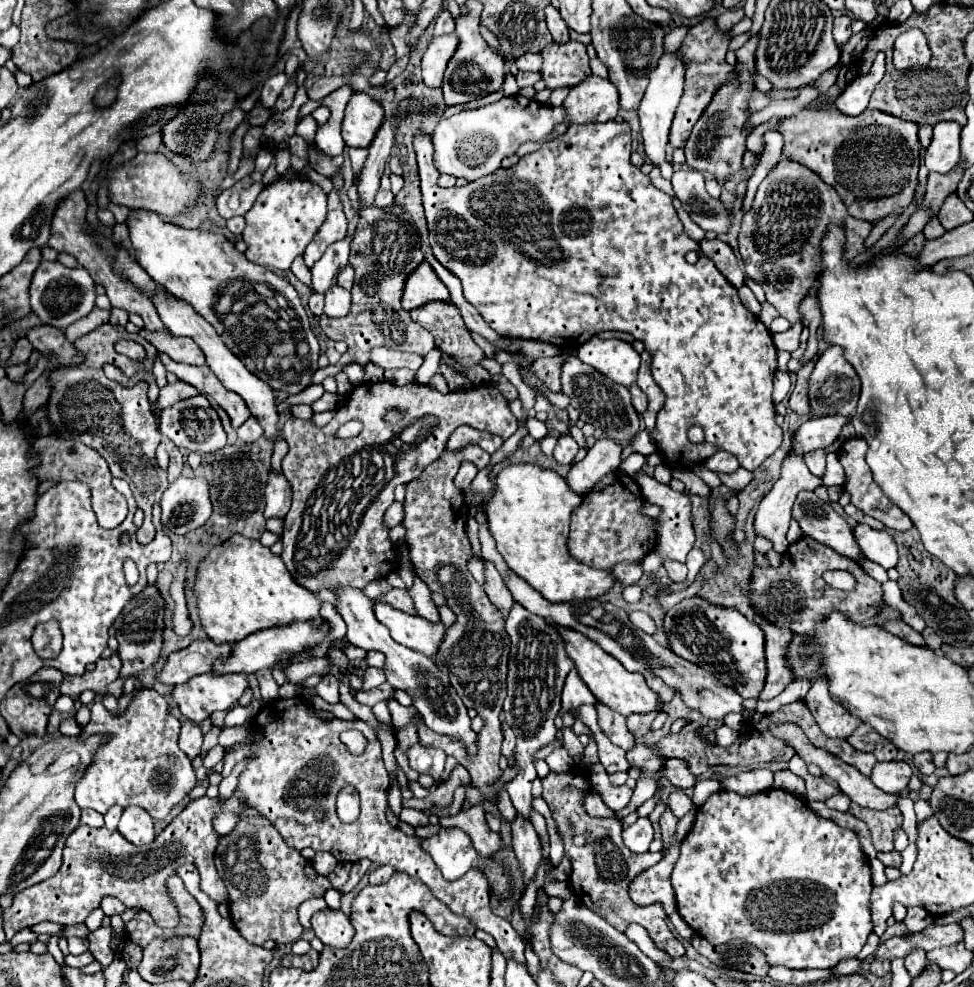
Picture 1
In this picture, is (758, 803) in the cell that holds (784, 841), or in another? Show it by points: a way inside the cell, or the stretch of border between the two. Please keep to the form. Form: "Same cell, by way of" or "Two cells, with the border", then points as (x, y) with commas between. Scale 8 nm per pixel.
Same cell, by way of (784, 824)

